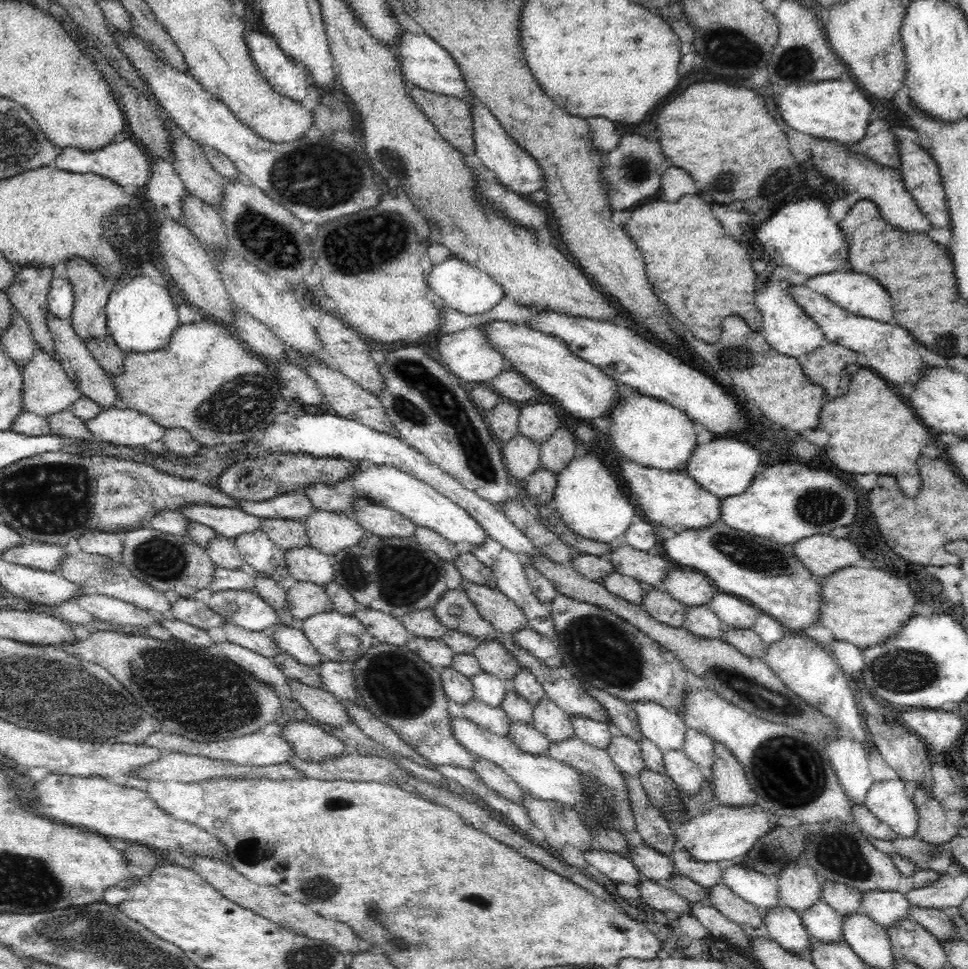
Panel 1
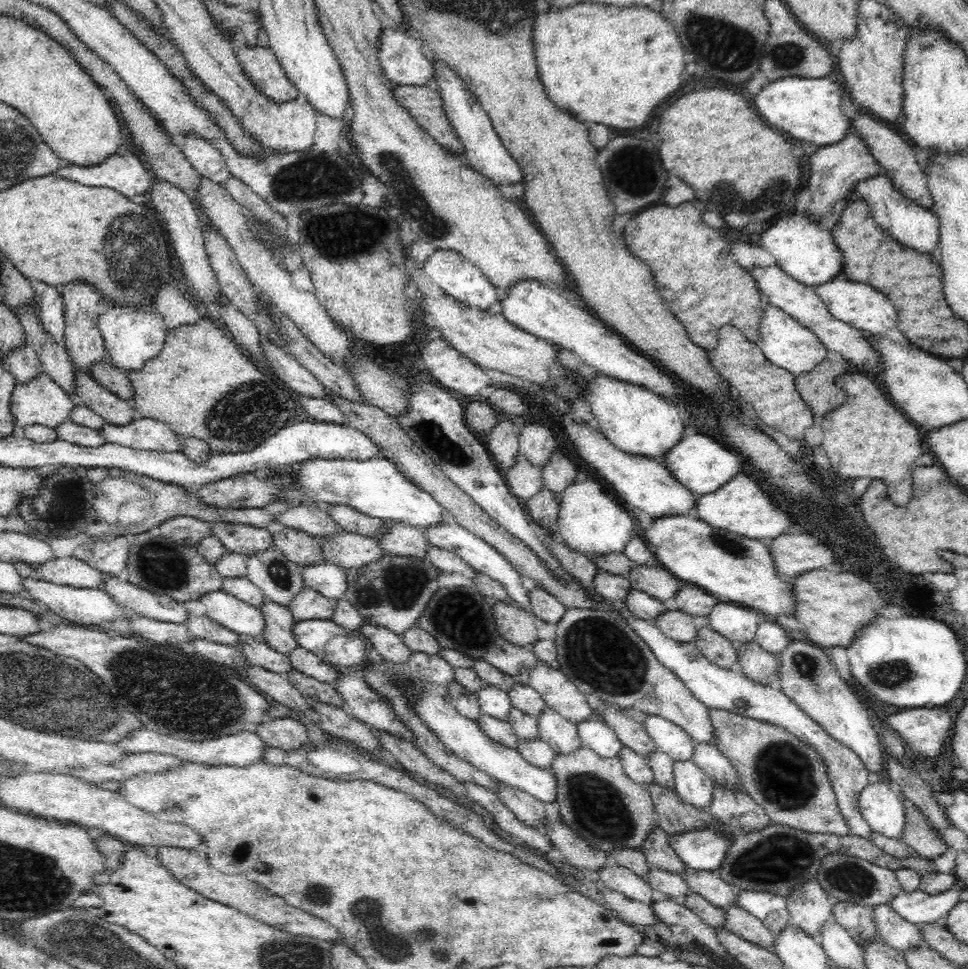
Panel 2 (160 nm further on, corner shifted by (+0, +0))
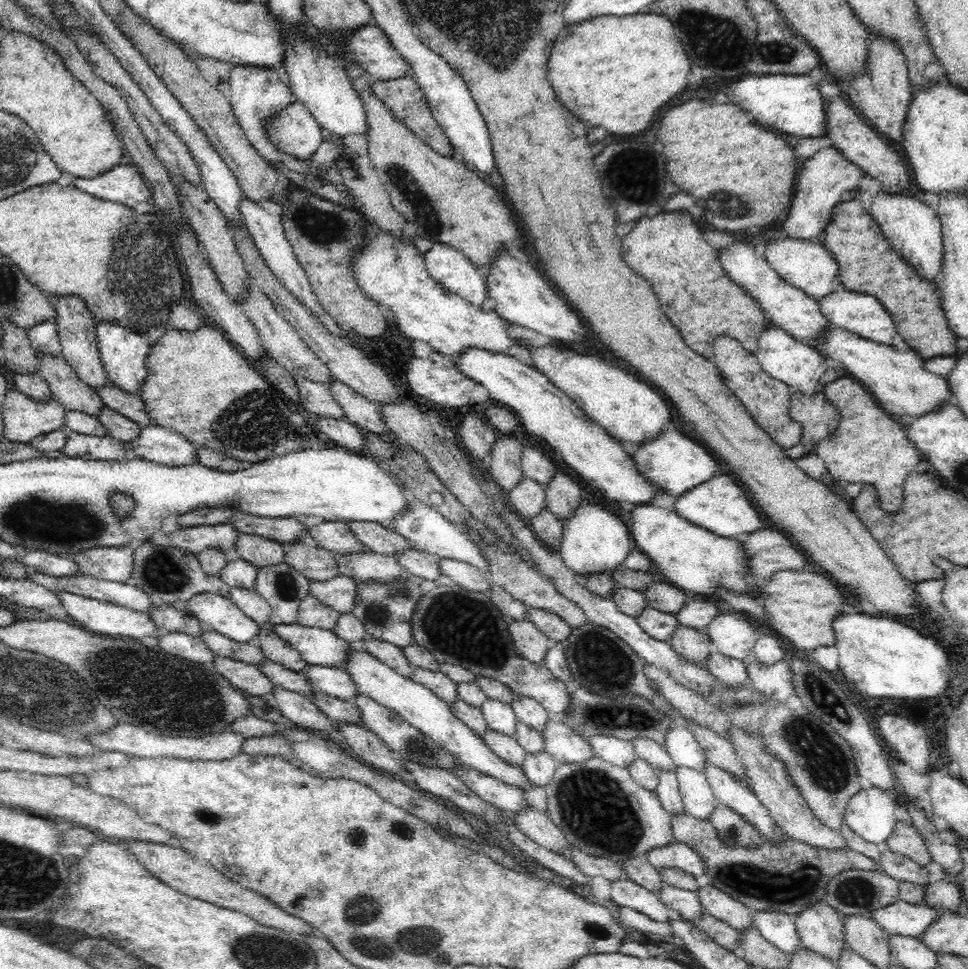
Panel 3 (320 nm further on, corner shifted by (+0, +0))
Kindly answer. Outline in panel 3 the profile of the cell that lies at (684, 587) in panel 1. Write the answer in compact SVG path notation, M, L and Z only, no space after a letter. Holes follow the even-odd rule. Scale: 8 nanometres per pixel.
M688 598L685 606L675 615L675 618L679 626L684 628L706 630L706 626L712 623L718 614L720 613L713 599Z

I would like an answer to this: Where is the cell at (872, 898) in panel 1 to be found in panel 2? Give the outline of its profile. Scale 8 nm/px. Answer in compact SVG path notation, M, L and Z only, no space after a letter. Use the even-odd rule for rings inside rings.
M880 904L874 906L877 936L894 950L908 952L914 948L920 948L924 945L922 931L919 925L912 925L904 920L899 914L896 914L889 904Z

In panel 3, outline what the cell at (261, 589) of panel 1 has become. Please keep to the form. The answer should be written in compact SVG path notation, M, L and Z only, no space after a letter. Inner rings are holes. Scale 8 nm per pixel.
M271 620L260 625L260 632L257 636L260 640L262 652L272 662L277 662L284 668L303 674L307 662L301 657L296 648L273 633L274 625L277 624L272 624Z

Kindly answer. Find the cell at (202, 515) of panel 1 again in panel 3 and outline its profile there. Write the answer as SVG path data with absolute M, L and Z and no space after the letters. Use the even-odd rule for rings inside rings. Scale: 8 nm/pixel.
M239 534L234 550L235 558L256 566L277 566L285 562L285 546L262 536Z

